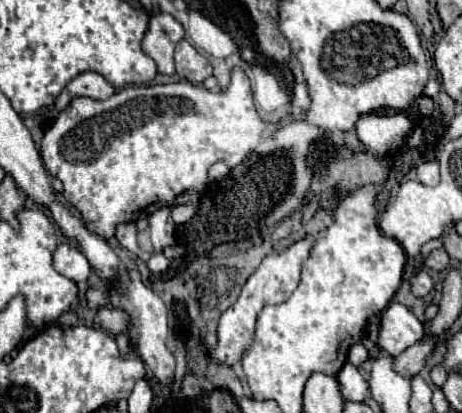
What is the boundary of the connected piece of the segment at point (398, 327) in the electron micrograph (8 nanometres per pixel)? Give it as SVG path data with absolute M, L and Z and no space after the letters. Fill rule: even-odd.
M390 303L380 313L378 325L378 345L392 357L400 355L408 345L418 343L424 337L424 325L414 317L414 313L400 305Z

